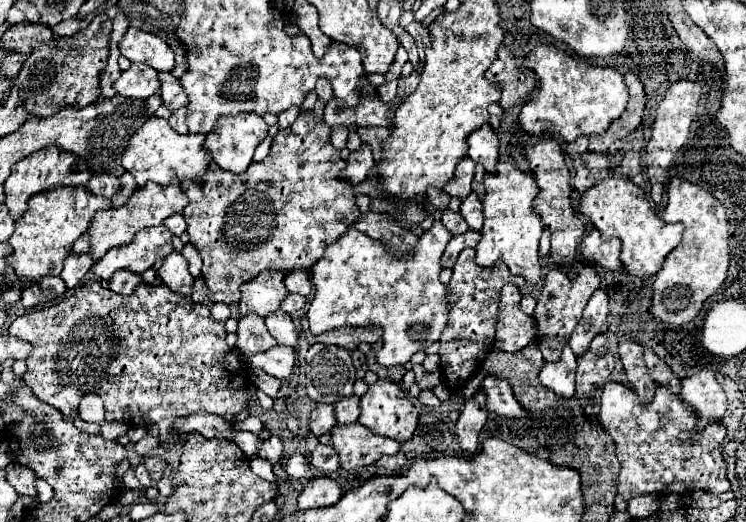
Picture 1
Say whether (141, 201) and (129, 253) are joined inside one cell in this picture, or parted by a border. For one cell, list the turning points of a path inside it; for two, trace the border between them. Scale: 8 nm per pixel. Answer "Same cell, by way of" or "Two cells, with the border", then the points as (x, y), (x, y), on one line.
Two cells, with the border (95, 263), (99, 262), (108, 250), (130, 243), (134, 239), (136, 232), (164, 223)

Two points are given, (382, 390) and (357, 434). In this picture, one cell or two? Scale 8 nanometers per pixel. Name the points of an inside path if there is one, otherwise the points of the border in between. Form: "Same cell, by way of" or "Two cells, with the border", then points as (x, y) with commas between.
Two cells, with the border (358, 421), (360, 422), (360, 424), (367, 426), (374, 434), (381, 434), (382, 436), (393, 438), (393, 441), (403, 443)

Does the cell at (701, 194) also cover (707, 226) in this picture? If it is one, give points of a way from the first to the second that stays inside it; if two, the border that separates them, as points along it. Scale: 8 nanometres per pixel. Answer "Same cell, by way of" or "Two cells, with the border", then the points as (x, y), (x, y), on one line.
Same cell, by way of (704, 210)

